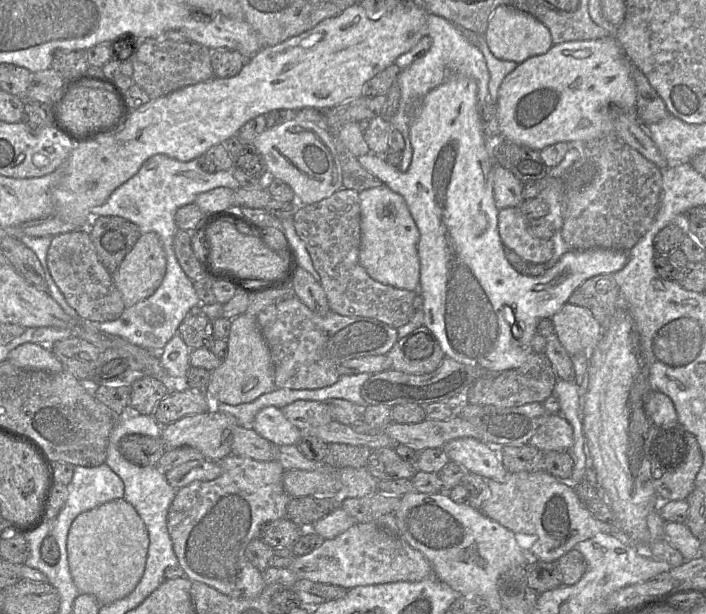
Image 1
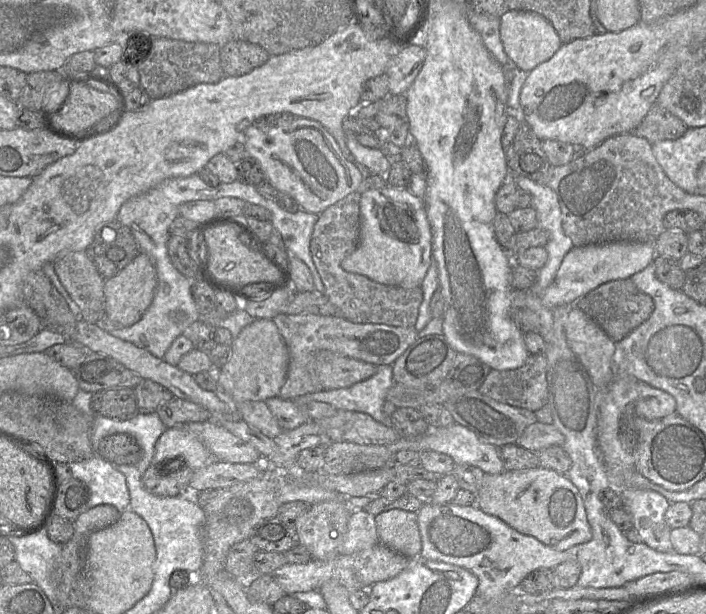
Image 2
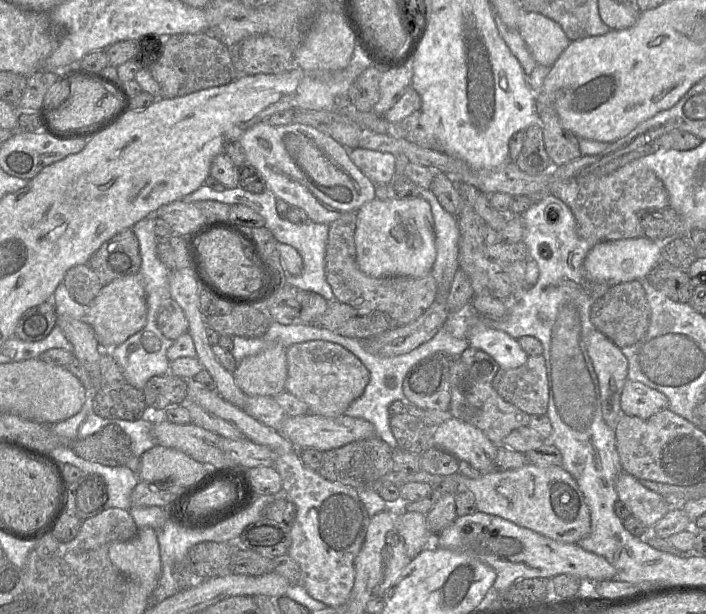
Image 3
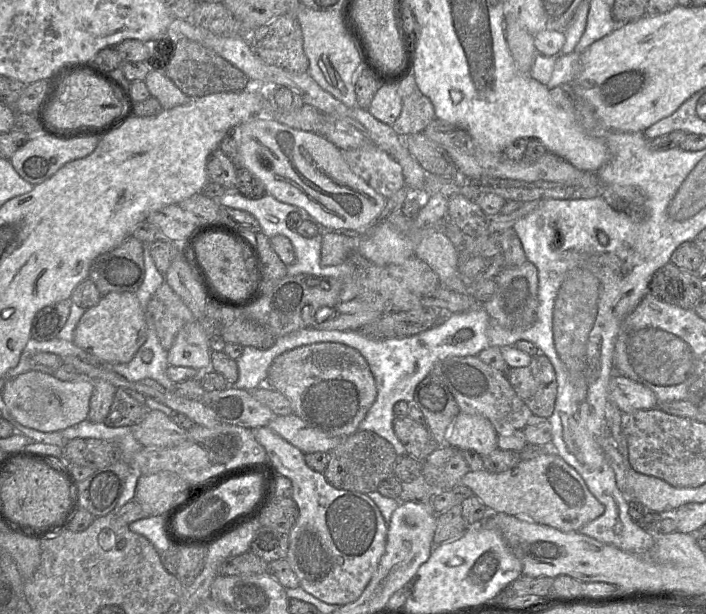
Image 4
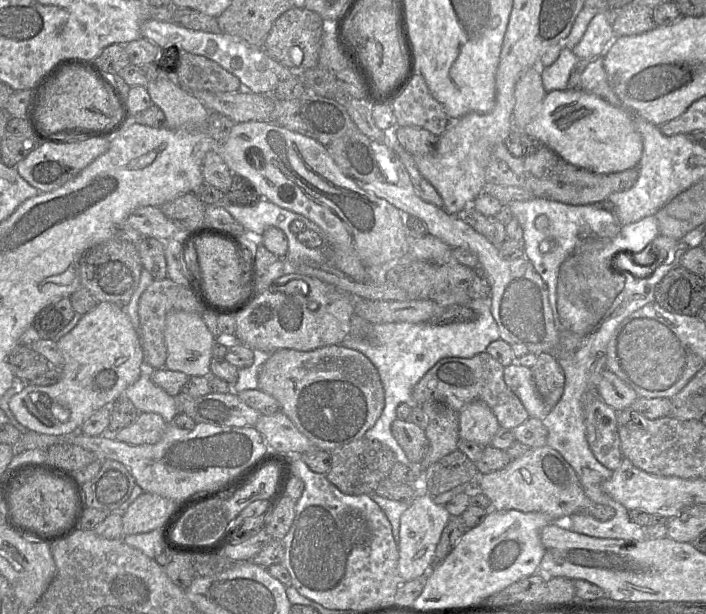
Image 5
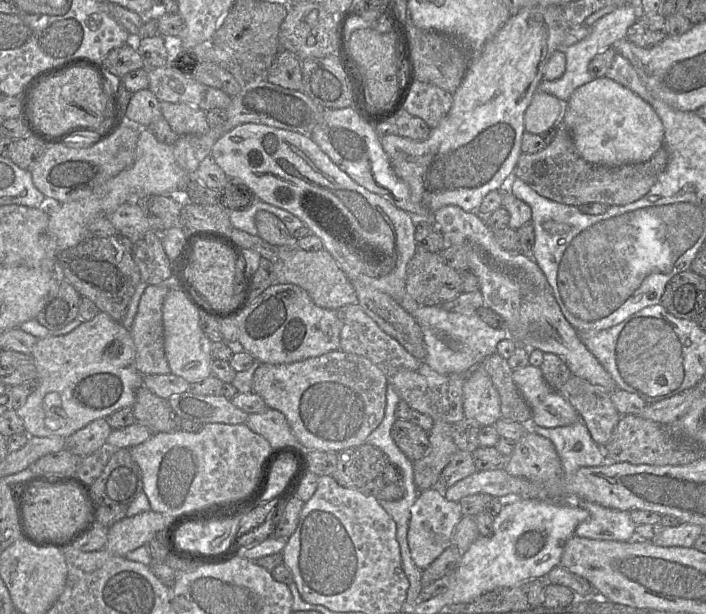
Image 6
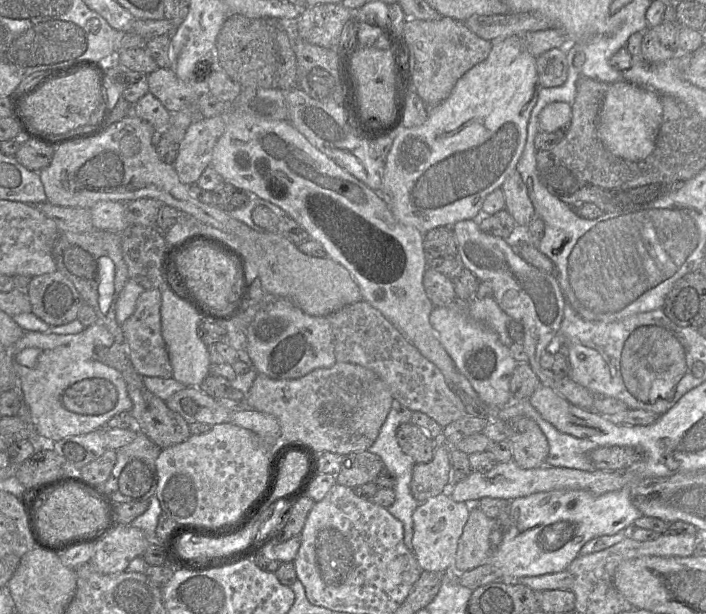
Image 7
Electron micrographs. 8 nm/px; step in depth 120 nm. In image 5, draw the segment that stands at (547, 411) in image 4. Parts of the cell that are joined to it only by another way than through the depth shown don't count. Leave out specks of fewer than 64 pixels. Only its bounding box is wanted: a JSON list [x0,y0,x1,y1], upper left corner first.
[530,353,564,411]

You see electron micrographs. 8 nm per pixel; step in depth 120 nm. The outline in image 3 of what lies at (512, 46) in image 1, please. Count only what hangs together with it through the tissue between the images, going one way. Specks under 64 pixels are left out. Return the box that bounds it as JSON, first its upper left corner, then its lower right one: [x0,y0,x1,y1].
[518,9,570,67]

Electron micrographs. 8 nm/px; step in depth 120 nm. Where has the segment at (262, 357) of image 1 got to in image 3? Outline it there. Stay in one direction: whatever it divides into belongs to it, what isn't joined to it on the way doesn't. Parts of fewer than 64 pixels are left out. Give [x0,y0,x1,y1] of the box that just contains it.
[232,344,287,397]

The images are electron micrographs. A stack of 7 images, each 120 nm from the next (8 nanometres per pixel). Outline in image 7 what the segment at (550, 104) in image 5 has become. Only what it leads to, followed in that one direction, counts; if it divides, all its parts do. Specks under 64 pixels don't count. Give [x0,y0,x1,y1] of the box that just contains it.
[598,81,663,162]

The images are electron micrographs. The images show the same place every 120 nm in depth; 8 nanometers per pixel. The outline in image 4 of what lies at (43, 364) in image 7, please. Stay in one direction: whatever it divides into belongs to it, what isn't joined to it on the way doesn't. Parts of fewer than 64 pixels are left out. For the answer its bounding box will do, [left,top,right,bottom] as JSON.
[2,292,146,432]

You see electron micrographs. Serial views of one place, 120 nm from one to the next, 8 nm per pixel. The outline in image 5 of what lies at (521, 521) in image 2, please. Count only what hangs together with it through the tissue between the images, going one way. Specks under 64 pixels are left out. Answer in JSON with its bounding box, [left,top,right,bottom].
[476,445,614,521]

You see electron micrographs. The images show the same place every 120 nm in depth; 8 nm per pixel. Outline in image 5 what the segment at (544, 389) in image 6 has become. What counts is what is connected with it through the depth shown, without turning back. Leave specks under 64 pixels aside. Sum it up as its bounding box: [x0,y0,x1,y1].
[504,362,550,420]

